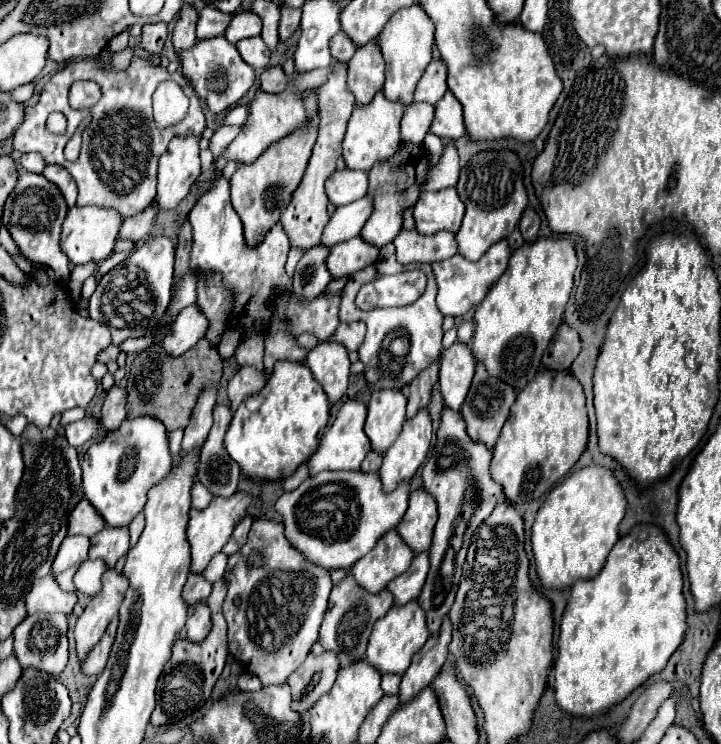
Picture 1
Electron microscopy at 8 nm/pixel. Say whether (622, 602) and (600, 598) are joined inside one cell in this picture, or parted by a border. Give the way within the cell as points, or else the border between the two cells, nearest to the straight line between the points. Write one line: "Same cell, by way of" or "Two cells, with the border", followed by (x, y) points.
Same cell, by way of (611, 596)

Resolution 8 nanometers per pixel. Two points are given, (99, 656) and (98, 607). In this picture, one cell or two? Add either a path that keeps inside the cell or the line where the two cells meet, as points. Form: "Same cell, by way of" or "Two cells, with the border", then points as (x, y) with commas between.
Two cells, with the border (81, 666), (85, 663), (88, 653), (91, 653), (92, 649), (98, 644), (98, 641), (102, 639), (108, 625), (117, 615)

